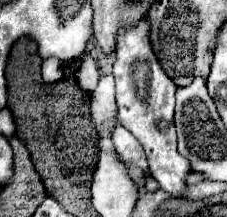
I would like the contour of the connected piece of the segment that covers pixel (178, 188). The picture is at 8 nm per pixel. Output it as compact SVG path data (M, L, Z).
M142 20L136 28L122 28L118 32L116 44L116 102L118 102L118 120L130 130L138 142L144 146L150 174L160 184L160 190L174 198L182 198L188 184L186 178L192 174L190 162L176 150L176 128L174 128L174 92L176 84L166 76L160 62L156 60L148 34L148 22Z

